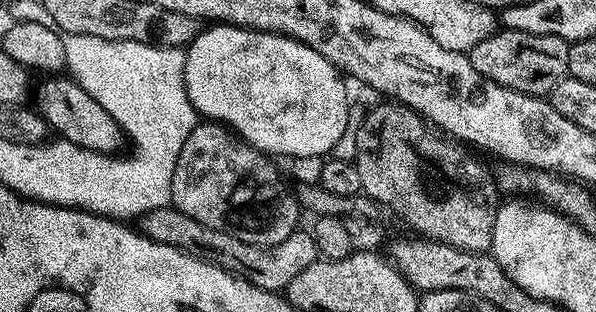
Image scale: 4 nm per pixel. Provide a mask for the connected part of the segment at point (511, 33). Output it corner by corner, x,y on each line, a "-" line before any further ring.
499,29
489,34
476,48
468,52
472,68
480,72
488,80
500,84
504,88
512,88
516,92
546,96
556,84
569,75
568,52
571,43
565,42
560,36
540,36
532,32

